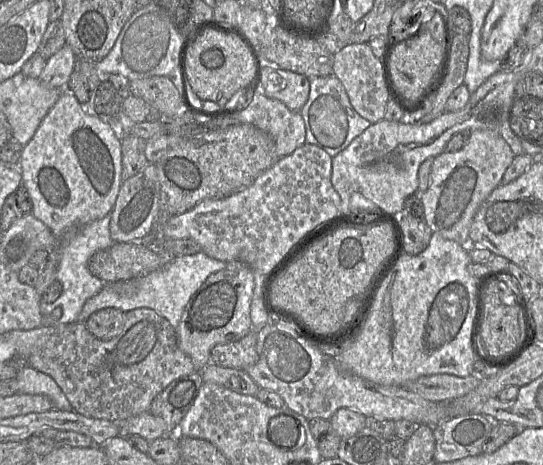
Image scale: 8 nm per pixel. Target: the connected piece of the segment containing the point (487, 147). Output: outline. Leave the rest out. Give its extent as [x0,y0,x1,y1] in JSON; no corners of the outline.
[420,129,515,245]

